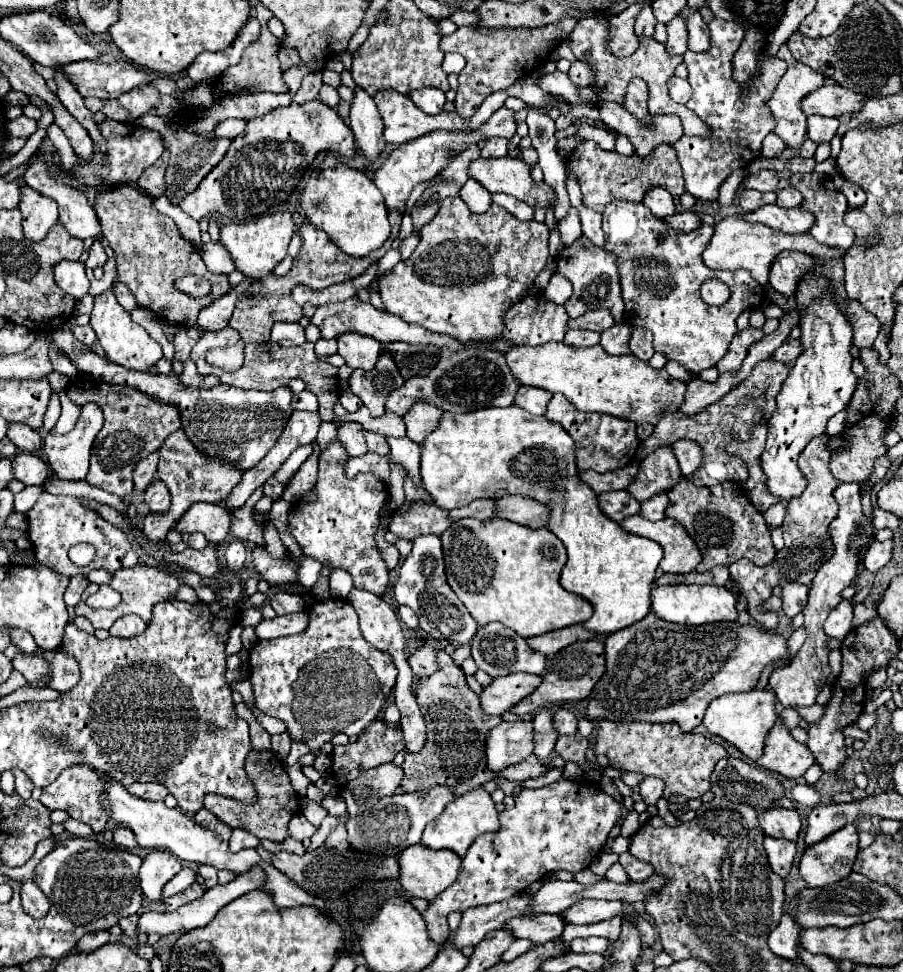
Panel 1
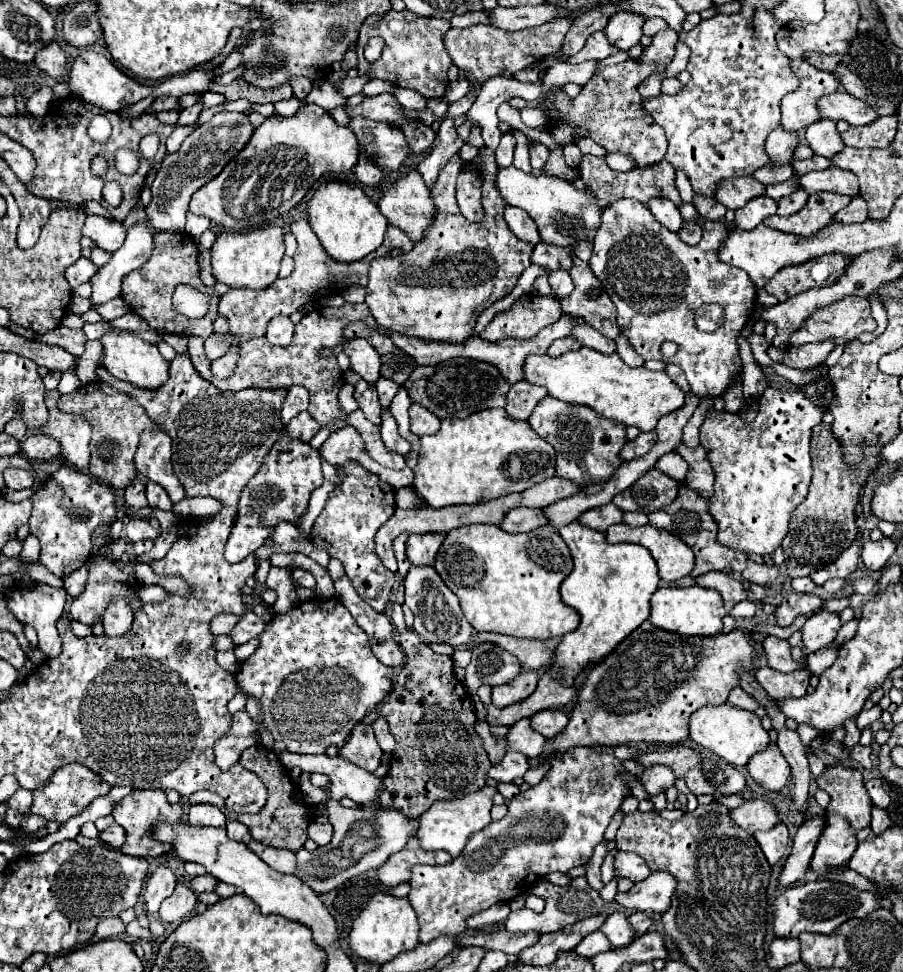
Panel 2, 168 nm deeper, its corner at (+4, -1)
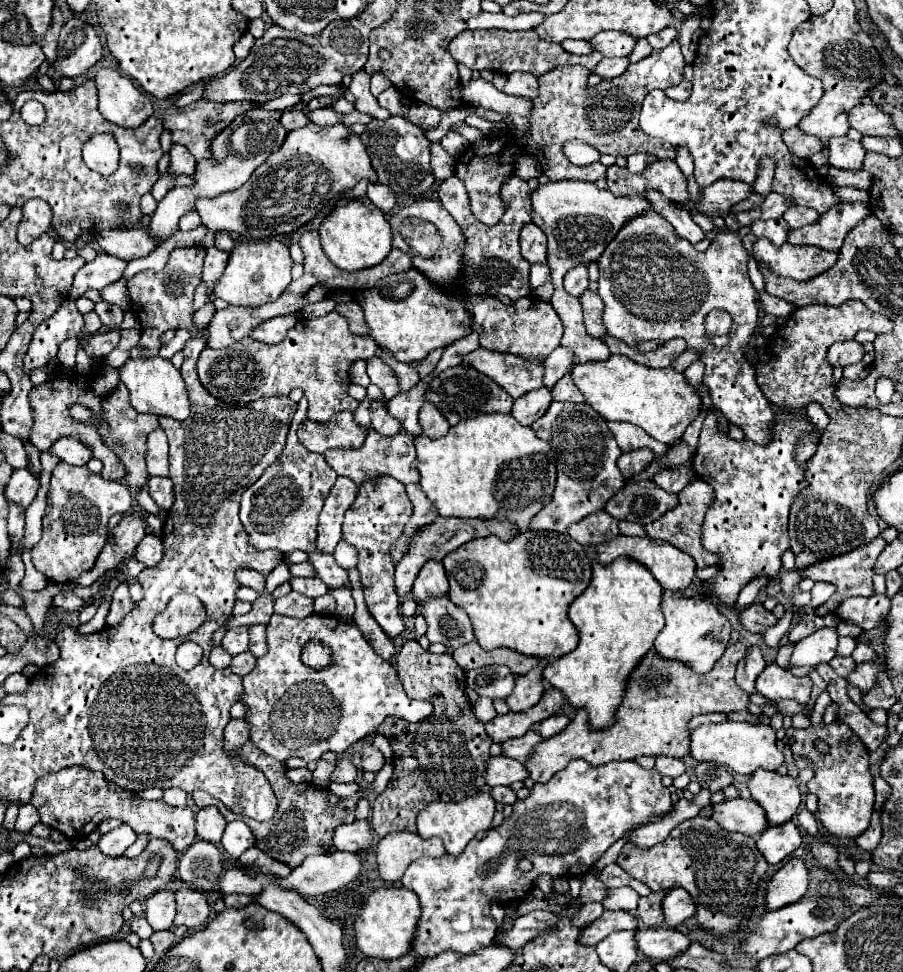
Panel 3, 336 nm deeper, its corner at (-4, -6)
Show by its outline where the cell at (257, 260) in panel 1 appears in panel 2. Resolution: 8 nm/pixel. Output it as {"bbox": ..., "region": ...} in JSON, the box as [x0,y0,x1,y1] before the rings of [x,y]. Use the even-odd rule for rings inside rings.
{"bbox":[212,225,284,289],"region":[[[278,225],[260,227],[248,233],[220,233],[212,245],[212,271],[216,281],[228,287],[264,289],[278,277],[280,259],[284,257],[284,229]]]}

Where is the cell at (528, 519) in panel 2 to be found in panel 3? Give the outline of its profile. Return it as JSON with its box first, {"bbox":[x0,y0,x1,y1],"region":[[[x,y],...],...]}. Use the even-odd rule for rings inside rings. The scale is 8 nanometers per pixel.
{"bbox":[530,402,624,532],"region":[[[552,402],[548,412],[530,428],[540,440],[546,440],[552,446],[558,470],[552,502],[532,520],[532,530],[566,532],[572,522],[602,510],[608,498],[612,498],[612,494],[624,486],[624,478],[616,466],[616,460],[622,452],[612,438],[606,420],[592,406]]]}

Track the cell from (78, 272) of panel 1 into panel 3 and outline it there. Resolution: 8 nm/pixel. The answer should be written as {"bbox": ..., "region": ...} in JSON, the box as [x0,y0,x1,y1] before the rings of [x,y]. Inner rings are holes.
{"bbox":[70,252,128,300],"region":[[[106,252],[98,254],[92,262],[86,262],[82,270],[78,270],[78,274],[74,276],[74,284],[70,288],[70,296],[76,300],[90,288],[102,290],[104,286],[118,282],[126,270],[126,264],[128,262]]]}

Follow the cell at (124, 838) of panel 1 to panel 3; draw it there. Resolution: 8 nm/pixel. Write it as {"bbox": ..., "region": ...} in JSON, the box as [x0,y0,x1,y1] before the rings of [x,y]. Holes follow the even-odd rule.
{"bbox":[98,824,136,858],"region":[[[122,824],[120,828],[104,834],[98,842],[98,848],[102,850],[102,854],[106,854],[110,858],[116,858],[116,856],[122,856],[124,850],[128,846],[132,846],[134,842],[136,842],[136,832],[130,826]]]}

